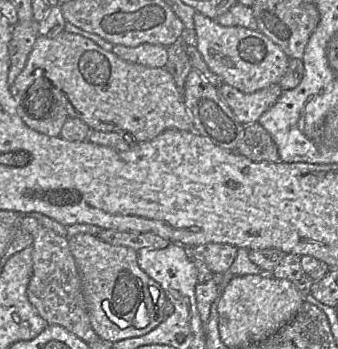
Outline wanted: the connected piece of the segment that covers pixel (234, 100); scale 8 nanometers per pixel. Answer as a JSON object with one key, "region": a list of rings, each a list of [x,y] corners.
{"region":[[[222,84],[218,90],[222,100],[243,125],[258,122],[261,115],[275,104],[283,92],[279,84],[250,94],[226,84]]]}

